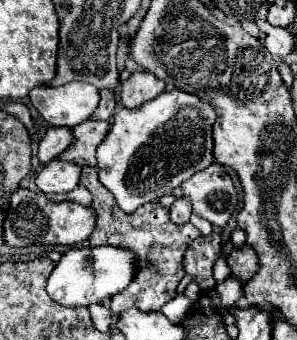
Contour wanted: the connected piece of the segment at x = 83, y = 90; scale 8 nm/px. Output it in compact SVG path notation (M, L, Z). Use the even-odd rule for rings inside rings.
M79 81L61 87L37 87L29 93L29 101L49 125L75 127L97 109L99 89Z

